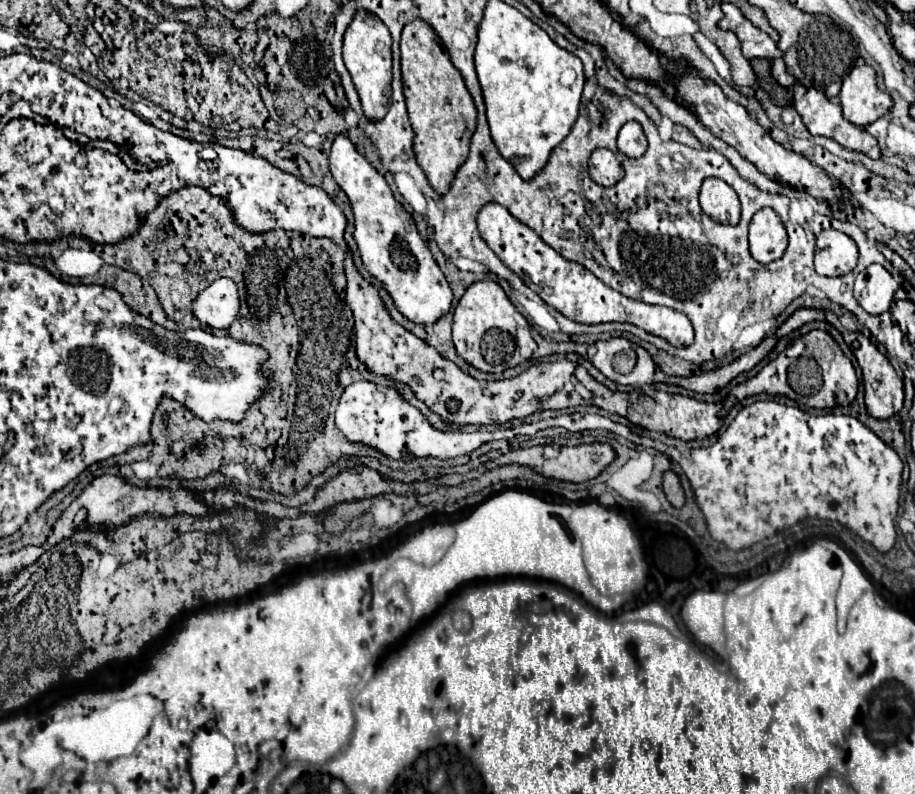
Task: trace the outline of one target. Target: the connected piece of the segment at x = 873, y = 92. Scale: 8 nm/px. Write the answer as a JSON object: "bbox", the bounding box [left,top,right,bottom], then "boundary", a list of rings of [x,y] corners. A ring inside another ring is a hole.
{"bbox":[838,62,892,128],"boundary":[[[864,62],[856,64],[844,78],[838,98],[844,118],[860,128],[882,118],[892,106],[892,98],[876,86],[874,68]]]}

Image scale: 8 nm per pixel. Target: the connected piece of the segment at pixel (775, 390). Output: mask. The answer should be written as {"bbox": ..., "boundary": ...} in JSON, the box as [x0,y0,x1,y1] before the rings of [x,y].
{"bbox":[738,354,798,400],"boundary":[[[784,354],[768,362],[754,378],[738,386],[738,400],[754,396],[754,394],[784,394],[792,400],[798,400],[798,394],[788,386],[788,380],[786,380],[788,366],[790,362]]]}

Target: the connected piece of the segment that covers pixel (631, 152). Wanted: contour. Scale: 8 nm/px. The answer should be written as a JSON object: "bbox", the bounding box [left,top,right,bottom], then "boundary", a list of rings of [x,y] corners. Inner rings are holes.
{"bbox":[618,122,648,158],"boundary":[[[628,122],[618,134],[618,150],[628,158],[640,158],[648,150],[646,136],[638,122]]]}

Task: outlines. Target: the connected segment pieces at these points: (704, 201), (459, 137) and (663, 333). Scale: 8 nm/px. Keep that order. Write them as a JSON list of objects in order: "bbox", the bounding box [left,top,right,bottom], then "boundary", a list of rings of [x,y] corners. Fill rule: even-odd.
[{"bbox":[700,178,740,224],"boundary":[[[706,178],[700,188],[700,208],[718,224],[738,224],[740,202],[736,192],[718,178]]]},{"bbox":[400,20,476,194],"boundary":[[[414,20],[404,26],[400,52],[406,108],[414,130],[414,154],[434,192],[446,194],[458,168],[468,158],[470,140],[476,130],[476,108],[462,74],[454,68],[440,38],[426,22]]]},{"bbox":[478,204,694,348],"boundary":[[[486,204],[478,214],[478,230],[480,230],[480,236],[486,240],[486,244],[494,250],[494,254],[504,262],[504,266],[510,268],[516,276],[524,278],[524,282],[528,274],[528,284],[532,286],[532,290],[548,306],[556,308],[566,318],[574,322],[582,322],[582,324],[628,322],[642,328],[644,332],[652,336],[664,338],[676,348],[692,344],[694,328],[692,328],[692,322],[682,312],[666,308],[666,306],[650,306],[650,304],[622,296],[614,288],[600,282],[584,266],[570,262],[562,258],[558,252],[554,252],[534,230],[518,222],[504,206]]]}]

